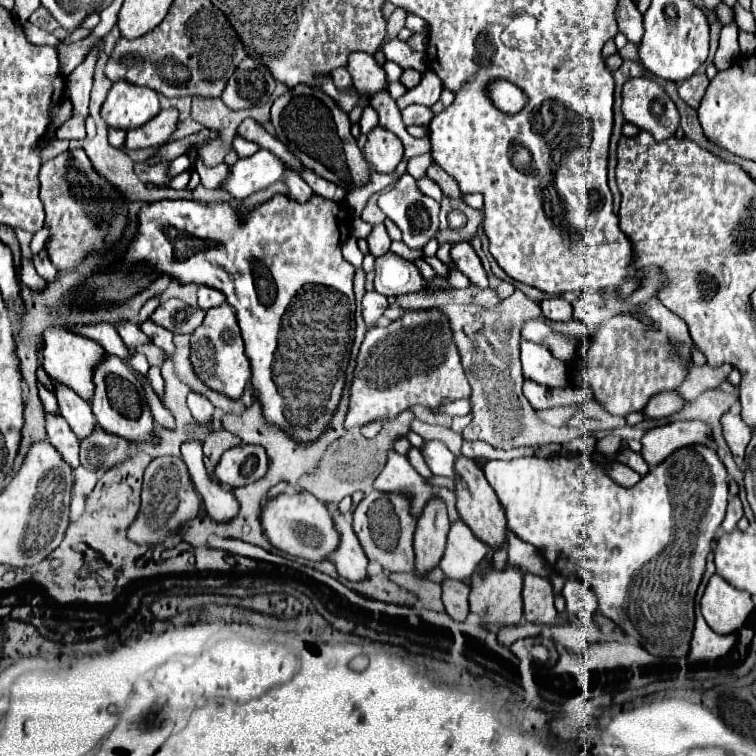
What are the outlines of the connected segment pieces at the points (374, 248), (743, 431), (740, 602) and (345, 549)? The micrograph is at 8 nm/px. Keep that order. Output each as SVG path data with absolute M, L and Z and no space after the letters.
M378 224L378 226L374 226L374 230L372 230L370 236L366 238L366 242L368 242L368 246L370 246L372 256L384 256L384 254L390 250L390 242L392 242L392 240L390 240L384 224Z
M728 410L728 414L724 414L722 418L722 430L724 430L724 438L734 454L736 464L742 468L742 460L744 460L744 450L750 442L752 430L748 430L748 424L740 418L738 412Z
M714 574L700 600L700 610L714 632L730 634L744 626L754 610L754 602L748 592L736 590L724 578Z
M328 504L328 506L334 516L334 526L340 534L340 544L332 552L332 562L336 564L336 570L342 578L346 578L350 582L364 580L368 558L352 530L352 524L350 524L350 520L346 520L346 516L336 506L332 506L332 504Z

